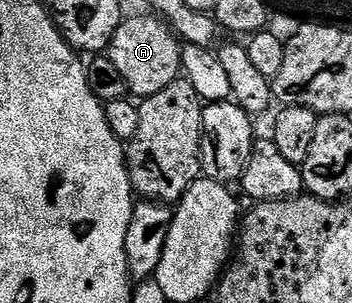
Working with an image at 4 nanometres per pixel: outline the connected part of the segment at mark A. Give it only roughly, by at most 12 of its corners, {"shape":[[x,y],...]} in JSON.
{"shape":[[159,17],[121,21],[106,56],[137,99],[181,77]]}

